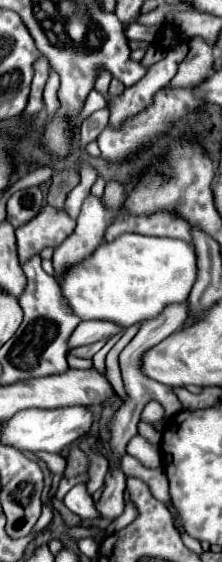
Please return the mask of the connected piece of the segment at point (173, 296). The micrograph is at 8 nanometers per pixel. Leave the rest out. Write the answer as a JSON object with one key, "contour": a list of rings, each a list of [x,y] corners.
{"contour":[[[122,234],[112,242],[102,242],[90,256],[70,266],[60,274],[58,284],[62,296],[68,300],[72,314],[80,320],[108,320],[120,328],[128,328],[136,322],[150,320],[162,312],[166,304],[182,302],[188,298],[196,280],[196,252],[184,240],[154,238],[142,234]]]}

